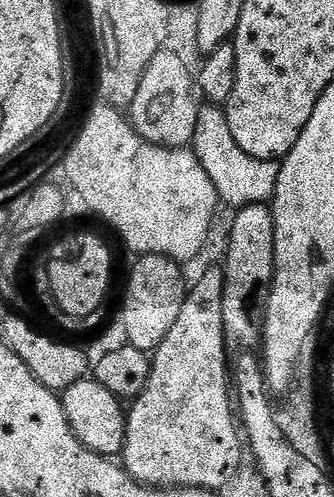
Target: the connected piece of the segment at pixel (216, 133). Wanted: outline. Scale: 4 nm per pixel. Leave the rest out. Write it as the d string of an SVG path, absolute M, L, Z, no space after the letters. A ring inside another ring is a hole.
M207 102L200 107L197 114L197 130L193 134L190 147L201 162L201 166L205 166L205 174L209 174L209 182L213 182L220 201L226 207L228 204L231 210L238 210L250 204L267 204L274 197L279 177L279 164L273 160L258 160L245 154L245 150L241 150L241 146L237 146L237 142L233 138L233 130L229 130L227 113L220 105Z

